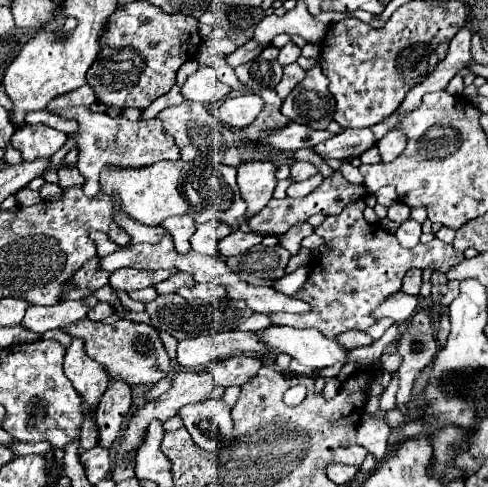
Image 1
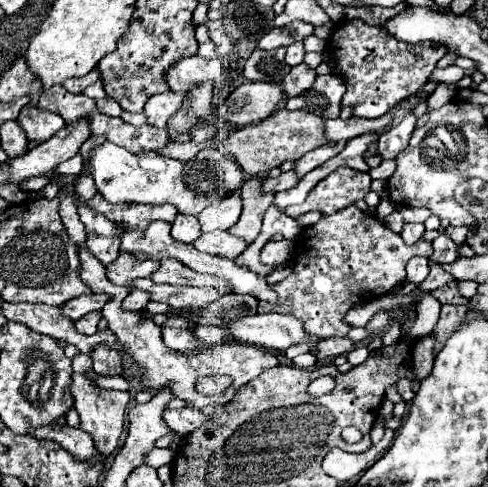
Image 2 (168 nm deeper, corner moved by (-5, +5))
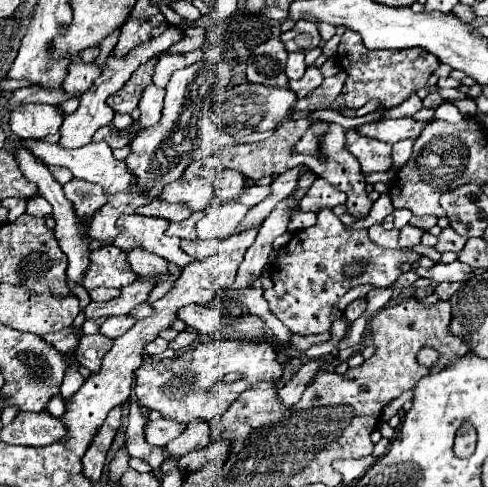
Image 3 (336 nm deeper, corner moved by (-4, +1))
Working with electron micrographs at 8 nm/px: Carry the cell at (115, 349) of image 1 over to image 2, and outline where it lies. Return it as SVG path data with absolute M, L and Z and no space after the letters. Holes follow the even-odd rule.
M4 303L6 317L10 321L18 321L28 325L30 329L50 335L54 339L64 339L66 343L72 343L78 347L80 353L90 353L96 343L104 343L118 353L126 355L126 349L118 343L116 335L106 329L106 331L96 331L94 335L82 335L76 331L74 321L68 317L62 317L60 307L50 307L50 305L32 305L32 303Z

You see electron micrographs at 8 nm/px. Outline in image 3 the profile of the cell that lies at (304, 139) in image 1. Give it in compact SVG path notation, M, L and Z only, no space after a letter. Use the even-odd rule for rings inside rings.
M389 119L389 121L381 121L381 123L361 125L359 129L367 137L377 137L379 141L385 141L385 143L393 145L401 139L419 137L427 123L429 121L417 121L417 119Z

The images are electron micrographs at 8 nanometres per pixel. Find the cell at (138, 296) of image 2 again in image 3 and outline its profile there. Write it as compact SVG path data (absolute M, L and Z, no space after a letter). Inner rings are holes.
M109 317L103 325L101 325L101 333L105 335L105 337L109 337L109 339L117 339L117 337L121 337L125 331L129 331L131 327L135 325L135 319L133 317Z

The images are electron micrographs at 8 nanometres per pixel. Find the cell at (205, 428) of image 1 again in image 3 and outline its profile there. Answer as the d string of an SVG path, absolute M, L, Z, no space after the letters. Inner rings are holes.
M157 419L157 421L147 421L145 423L145 441L149 445L161 445L165 447L171 439L179 437L183 433L183 425L177 425L177 421L169 419Z

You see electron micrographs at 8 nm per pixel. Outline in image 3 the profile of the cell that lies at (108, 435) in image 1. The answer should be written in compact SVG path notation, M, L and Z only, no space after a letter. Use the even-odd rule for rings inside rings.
M101 333L95 335L81 335L79 345L75 349L77 361L87 367L91 373L97 373L97 369L101 369L101 357L111 349L109 337L101 337Z

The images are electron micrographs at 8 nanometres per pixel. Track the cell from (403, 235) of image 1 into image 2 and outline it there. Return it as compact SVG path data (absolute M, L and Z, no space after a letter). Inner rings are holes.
M406 223L400 235L406 241L406 245L414 245L424 235L424 223Z

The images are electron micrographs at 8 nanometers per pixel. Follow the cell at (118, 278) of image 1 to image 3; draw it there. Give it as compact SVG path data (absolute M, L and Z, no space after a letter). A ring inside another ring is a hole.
M103 247L97 251L91 251L89 255L89 267L85 269L85 277L81 285L91 291L97 287L125 287L131 285L137 279L133 271L129 271L125 253L117 247Z

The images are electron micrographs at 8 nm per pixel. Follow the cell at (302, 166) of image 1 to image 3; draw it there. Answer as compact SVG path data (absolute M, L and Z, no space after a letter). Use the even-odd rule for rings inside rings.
M251 185L251 187L247 187L247 189L239 195L237 203L243 203L243 205L247 205L247 207L253 207L253 205L257 205L265 195L269 195L269 187Z

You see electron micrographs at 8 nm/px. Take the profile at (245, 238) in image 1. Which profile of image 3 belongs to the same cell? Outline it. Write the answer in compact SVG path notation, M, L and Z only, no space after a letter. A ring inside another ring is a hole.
M183 239L181 241L181 249L191 255L193 259L205 259L211 257L213 253L221 251L221 241L219 239L211 239L211 241L203 241L203 239Z

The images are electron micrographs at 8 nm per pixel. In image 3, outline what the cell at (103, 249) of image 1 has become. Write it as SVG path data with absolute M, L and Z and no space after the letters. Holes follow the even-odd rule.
M71 179L69 183L63 185L63 191L65 191L65 197L73 203L75 213L79 217L81 215L91 217L93 211L97 211L105 203L105 195L103 195L105 191L101 189L101 185Z

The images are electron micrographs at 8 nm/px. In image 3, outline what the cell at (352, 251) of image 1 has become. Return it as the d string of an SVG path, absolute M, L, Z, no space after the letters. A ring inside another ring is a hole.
M321 209L317 213L317 223L313 227L307 227L299 233L295 233L291 237L291 241L279 249L273 251L273 257L269 259L271 265L271 279L273 279L273 289L265 291L265 299L269 301L271 313L275 317L279 317L283 321L283 325L287 325L293 333L299 335L313 335L313 333L325 333L331 329L331 307L339 301L339 297L343 297L351 287L363 285L363 283L371 283L375 287L391 287L397 277L401 275L399 271L399 263L407 261L407 263L415 263L421 255L413 253L413 251L405 251L405 249L383 249L377 247L369 237L367 231L349 231L335 215L331 209ZM347 263L365 263L367 269L361 277L357 279L347 279L343 277L343 265Z

